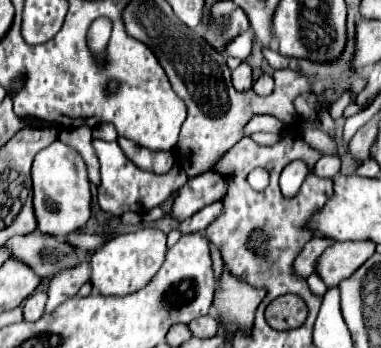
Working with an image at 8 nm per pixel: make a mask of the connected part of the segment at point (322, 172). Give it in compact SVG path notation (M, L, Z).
M322 156L313 169L318 178L334 178L340 172L340 158L338 156Z

